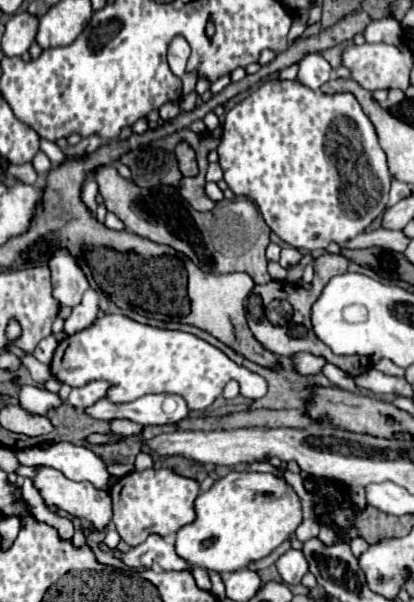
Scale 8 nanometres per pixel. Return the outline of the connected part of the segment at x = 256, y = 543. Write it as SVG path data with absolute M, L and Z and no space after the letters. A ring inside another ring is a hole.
M230 472L194 500L196 520L176 532L176 554L188 564L232 574L272 554L302 522L302 504L286 480L260 472Z

